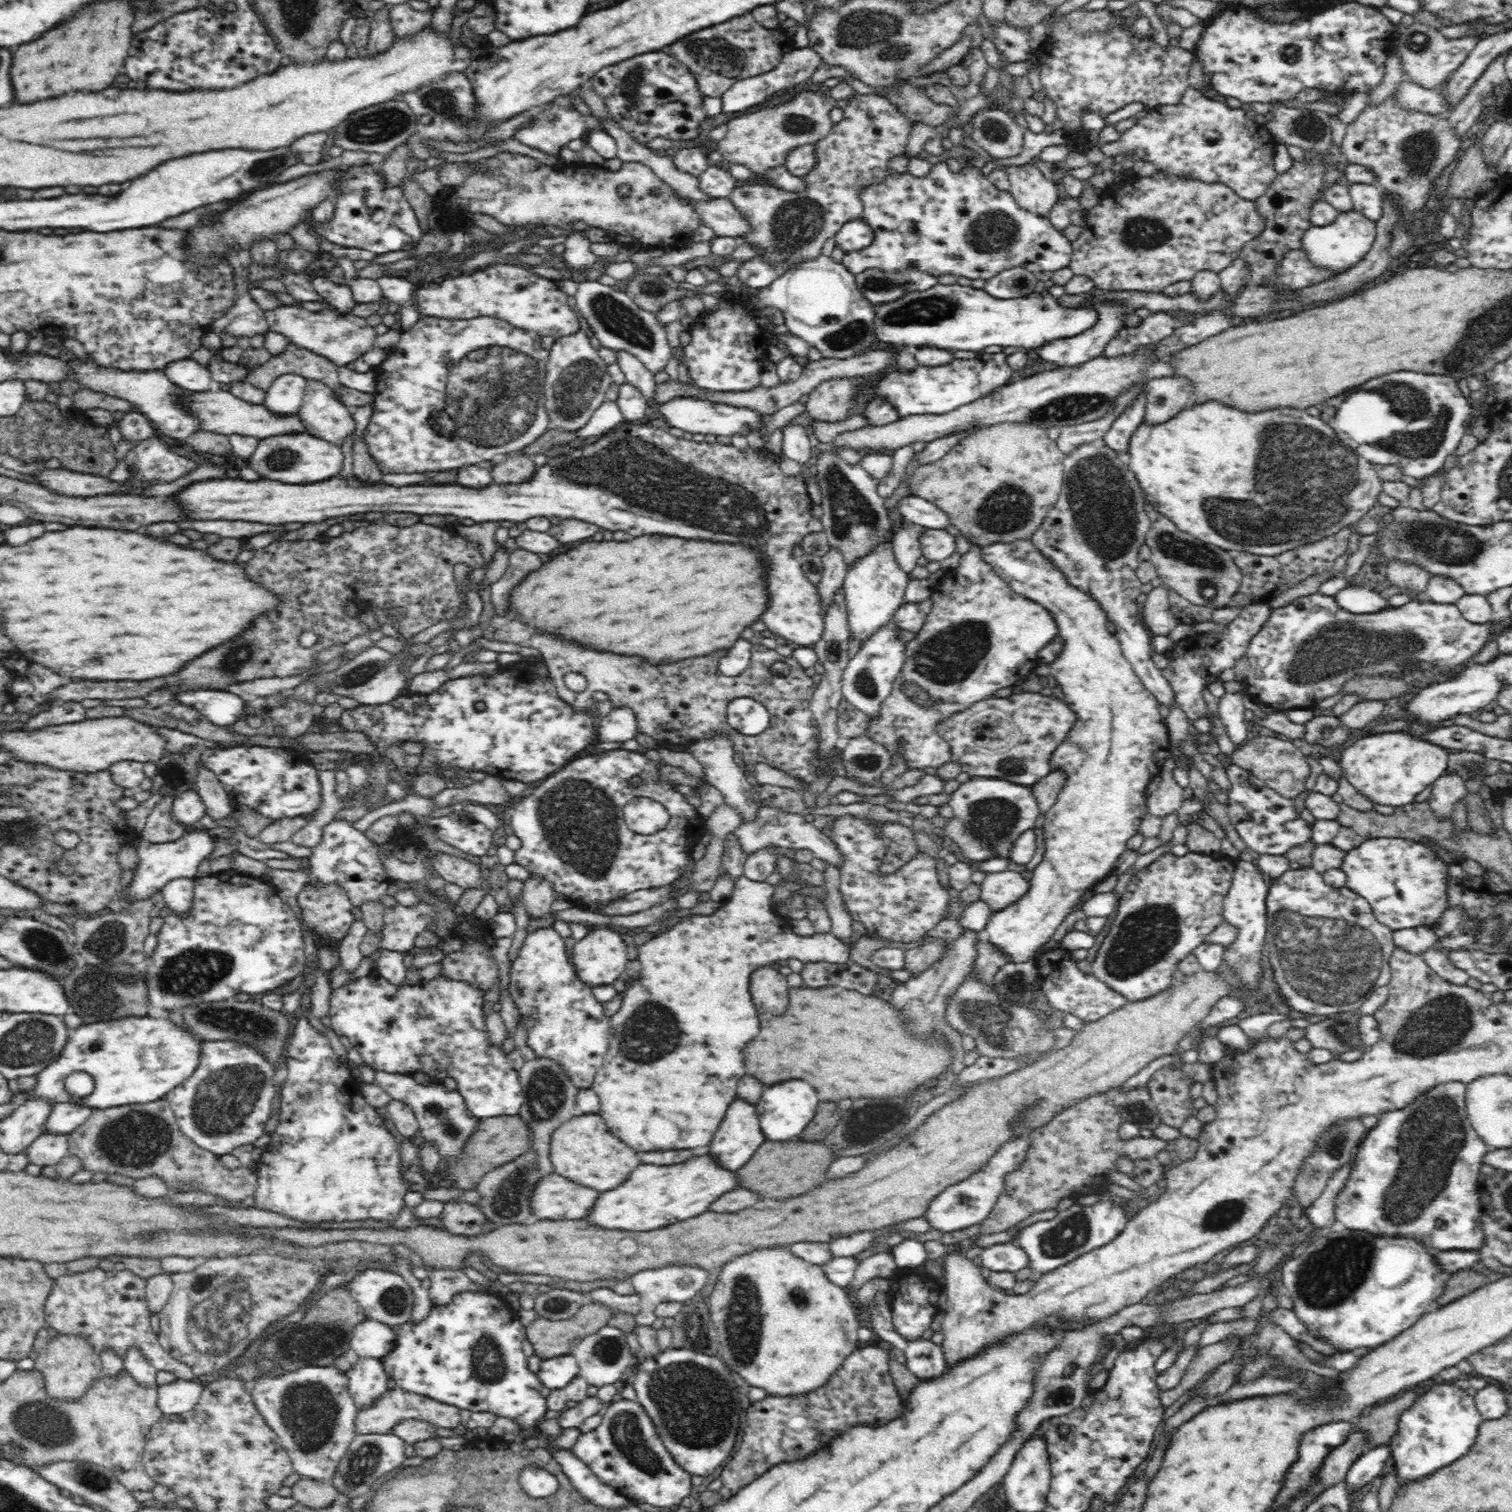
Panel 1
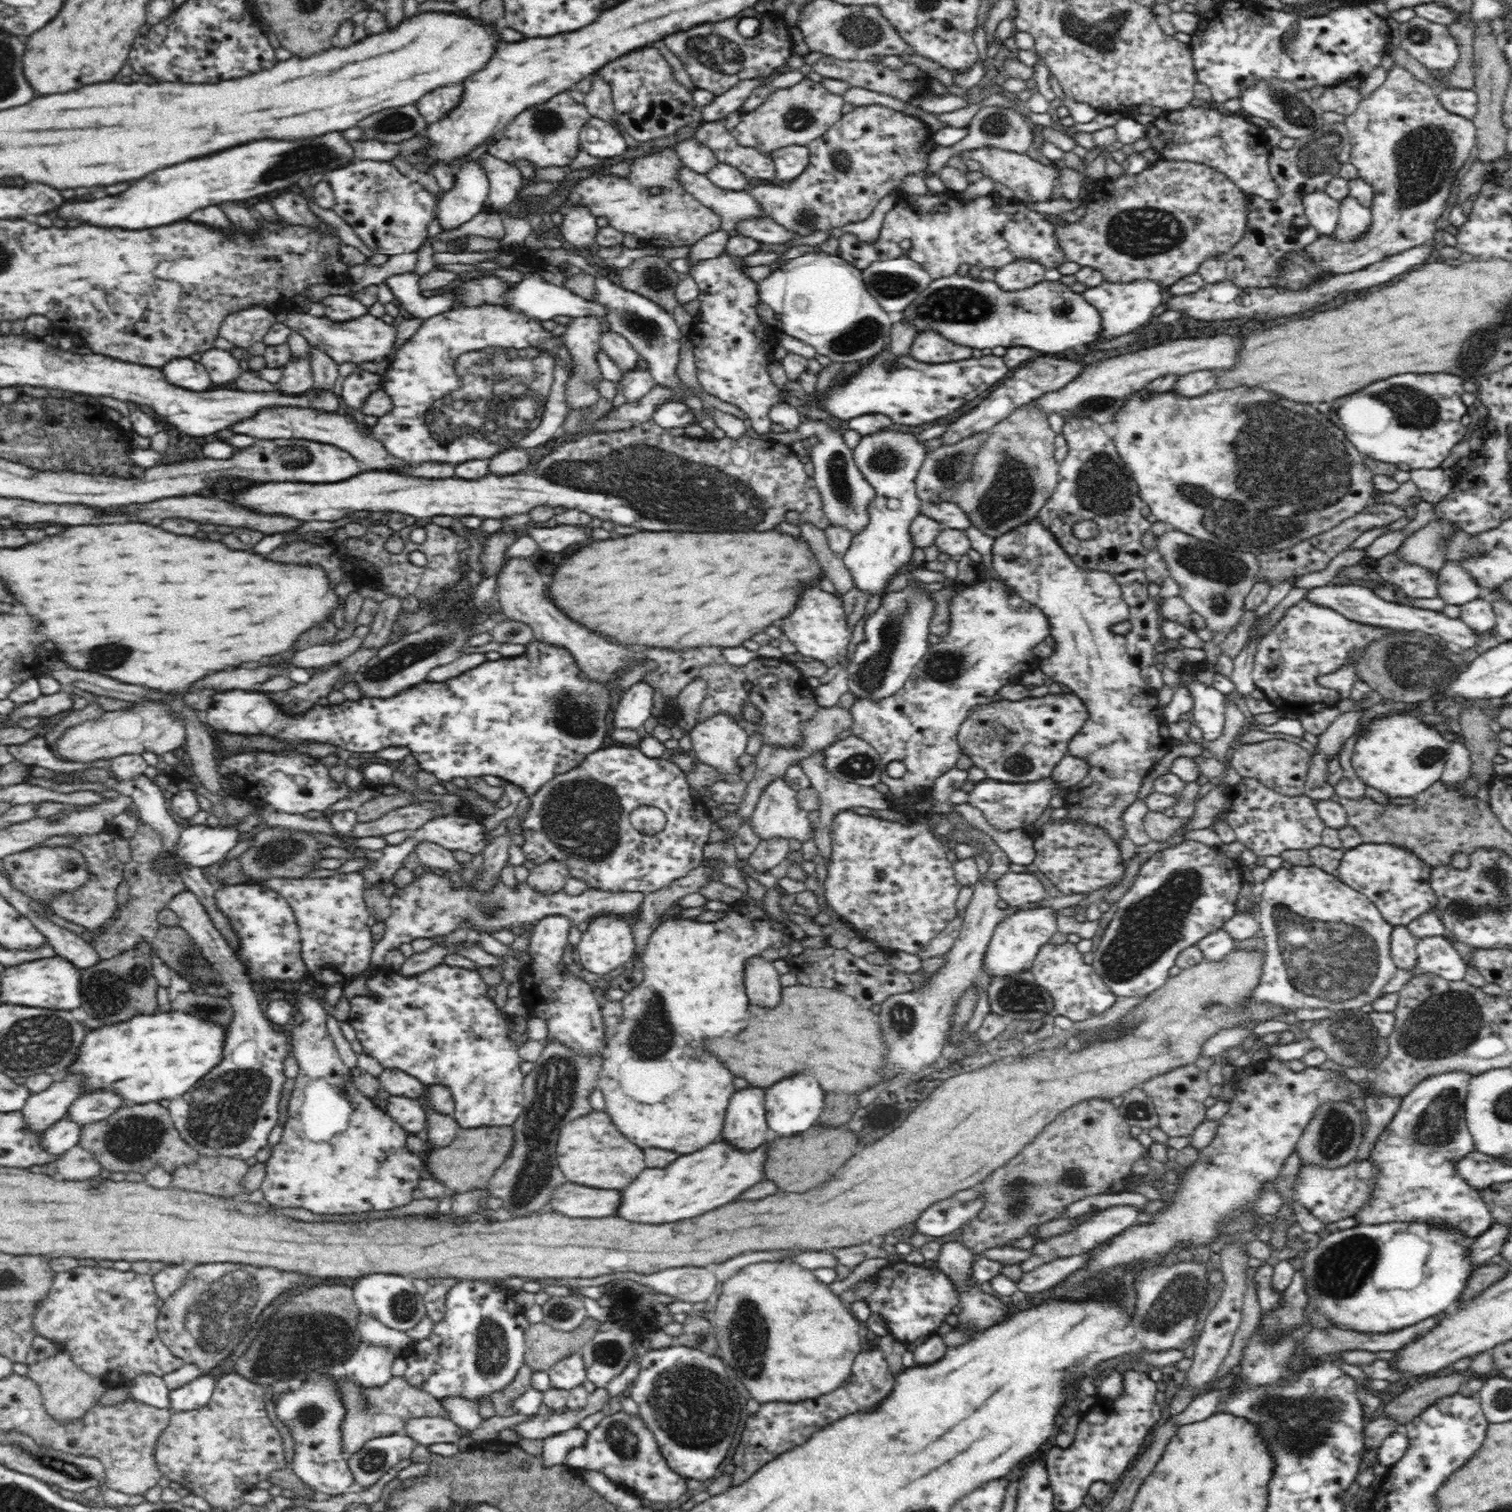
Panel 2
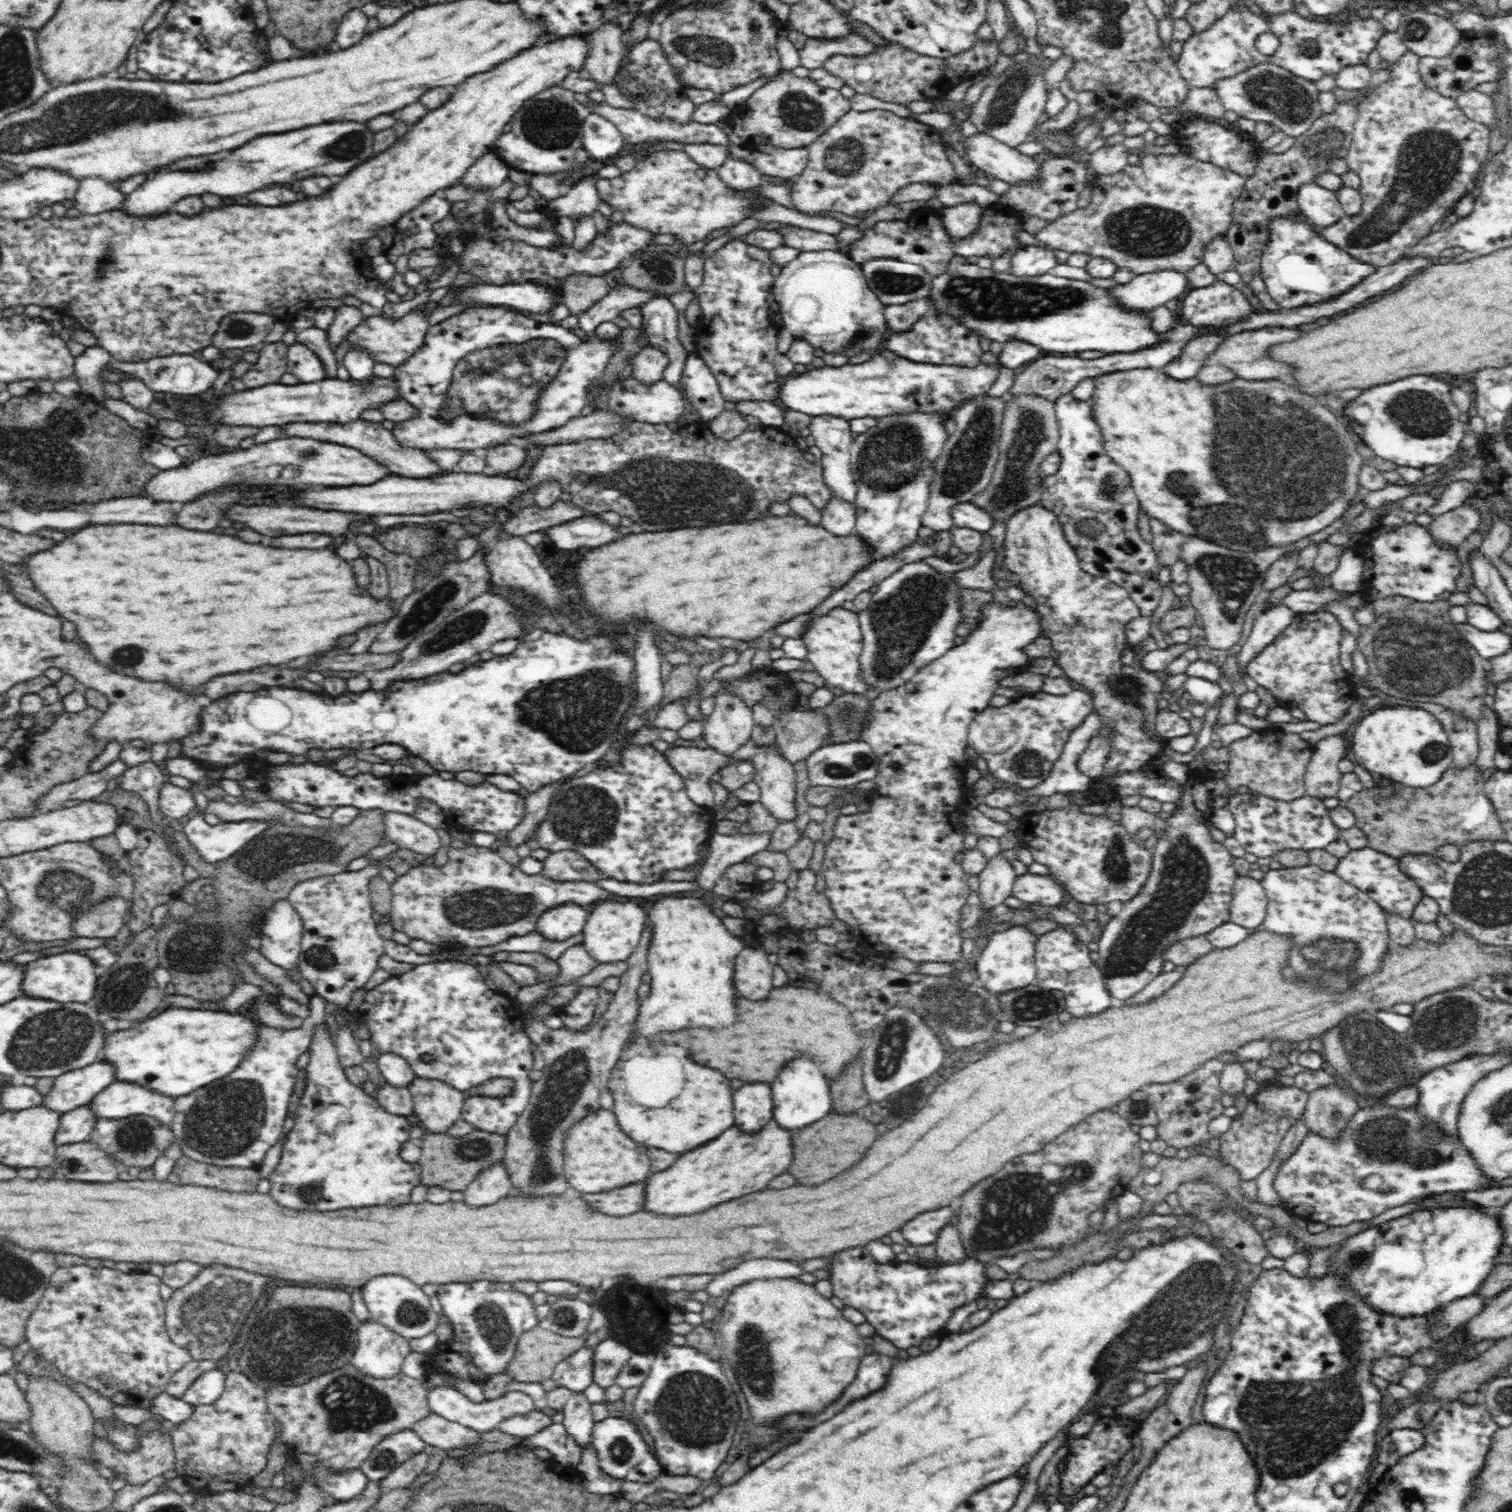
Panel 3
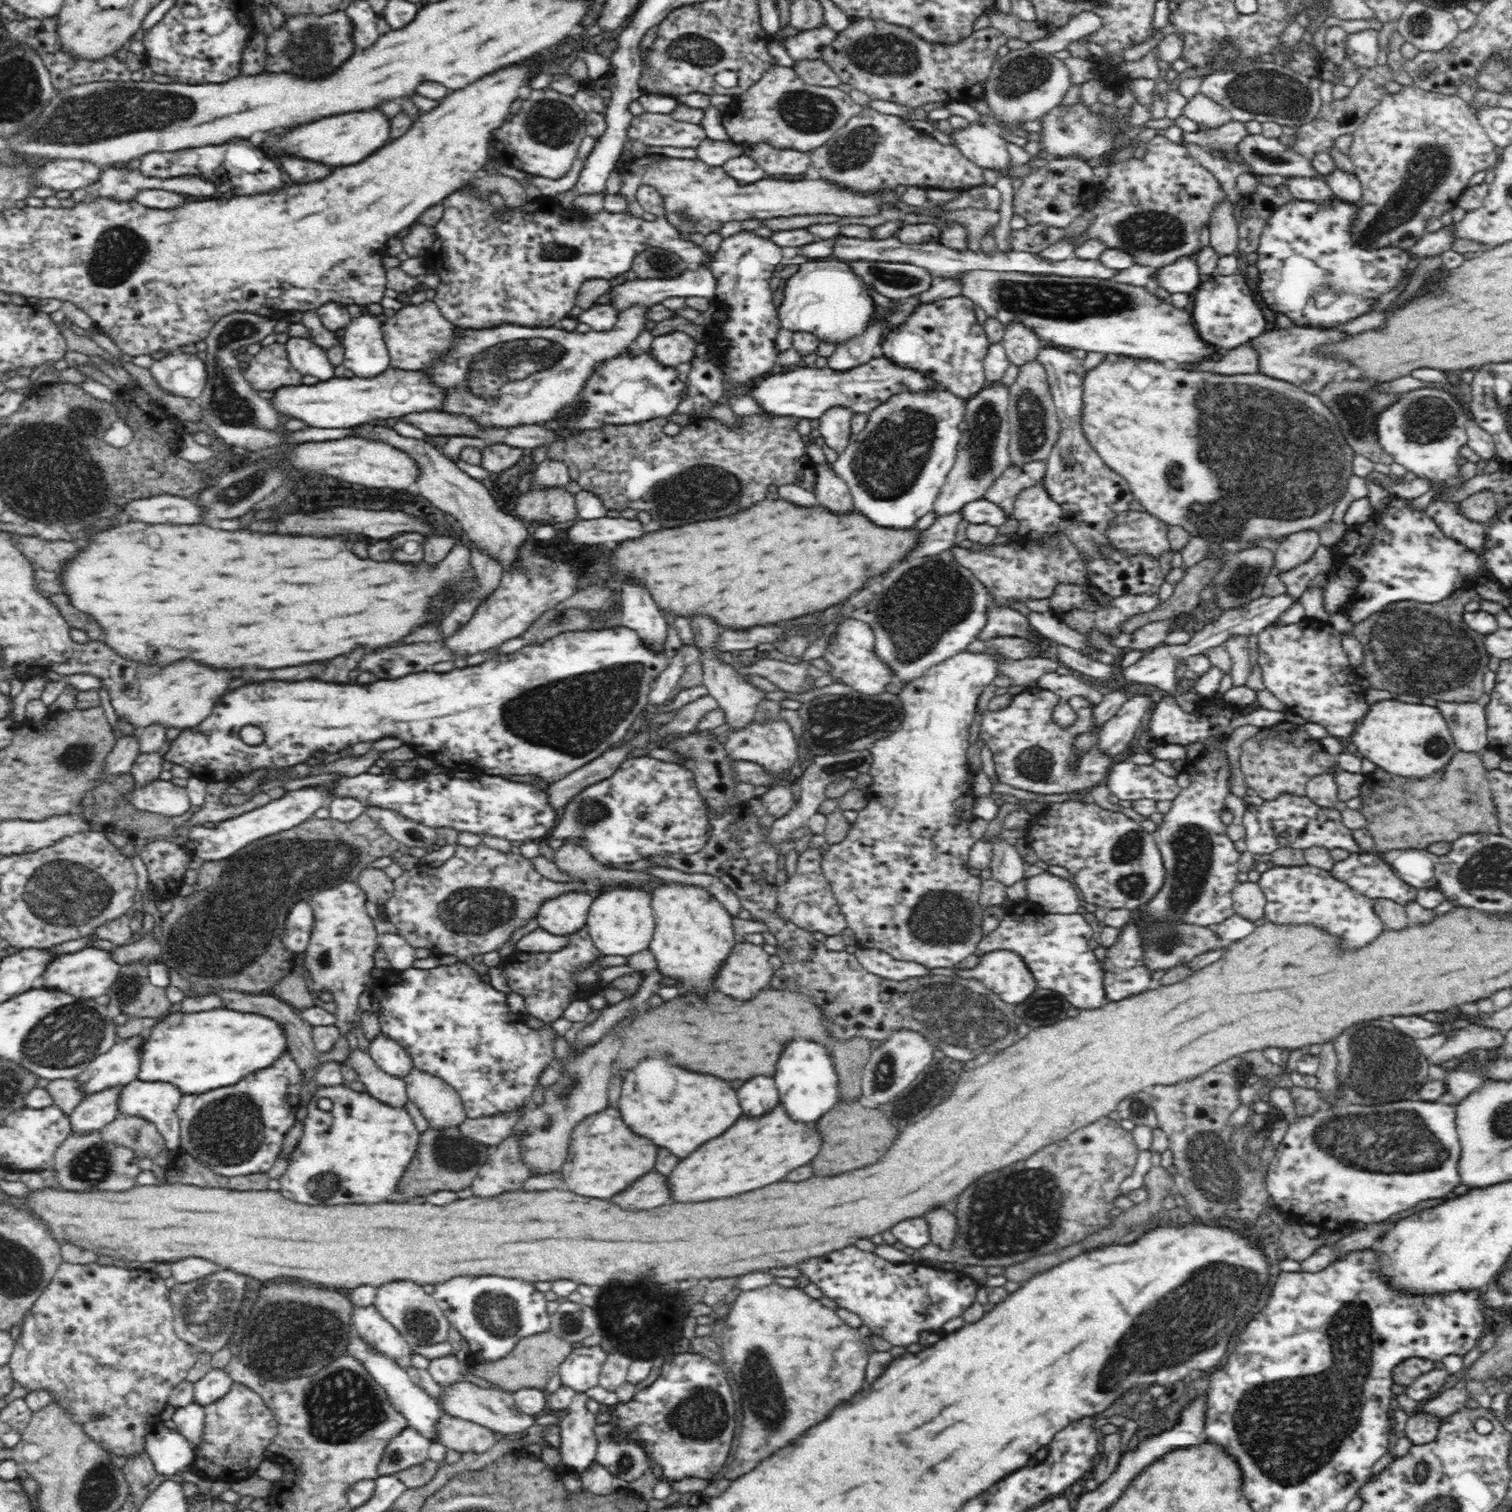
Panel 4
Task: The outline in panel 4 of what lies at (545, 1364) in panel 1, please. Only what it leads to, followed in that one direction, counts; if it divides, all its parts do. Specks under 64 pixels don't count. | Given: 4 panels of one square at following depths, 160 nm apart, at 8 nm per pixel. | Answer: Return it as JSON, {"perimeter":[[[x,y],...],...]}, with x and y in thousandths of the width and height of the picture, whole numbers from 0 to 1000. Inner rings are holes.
{"perimeter":[[[397,890],[379,892],[370,903],[372,915],[382,921],[387,921],[389,919],[396,917],[397,905],[399,899],[401,899],[401,896]]]}

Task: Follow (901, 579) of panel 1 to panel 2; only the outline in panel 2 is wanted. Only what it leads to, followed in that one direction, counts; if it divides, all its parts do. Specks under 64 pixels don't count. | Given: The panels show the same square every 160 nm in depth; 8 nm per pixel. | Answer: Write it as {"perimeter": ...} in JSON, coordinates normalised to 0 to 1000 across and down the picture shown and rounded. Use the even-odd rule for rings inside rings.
{"perimeter":[[[585,284],[571,288],[569,294],[564,298],[564,302],[569,313],[578,322],[579,329],[583,331],[577,331],[574,335],[575,347],[567,354],[564,354],[563,361],[557,370],[567,390],[574,394],[581,393],[583,395],[586,393],[587,388],[595,383],[595,376],[603,371],[605,364],[601,349],[610,337],[605,325],[605,317],[610,304],[612,303],[612,298],[604,287]]]}

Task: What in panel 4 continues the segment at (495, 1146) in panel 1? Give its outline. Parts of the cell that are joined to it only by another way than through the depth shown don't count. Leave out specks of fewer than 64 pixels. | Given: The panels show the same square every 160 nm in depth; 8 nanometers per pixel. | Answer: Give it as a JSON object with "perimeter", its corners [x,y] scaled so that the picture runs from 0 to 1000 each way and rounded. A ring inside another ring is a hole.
{"perimeter":[[[284,745],[283,747],[278,749],[275,765],[265,782],[265,788],[272,792],[272,791],[283,791],[288,787],[303,788],[311,786],[317,772],[322,768],[327,759],[306,751],[303,745],[287,747]]]}

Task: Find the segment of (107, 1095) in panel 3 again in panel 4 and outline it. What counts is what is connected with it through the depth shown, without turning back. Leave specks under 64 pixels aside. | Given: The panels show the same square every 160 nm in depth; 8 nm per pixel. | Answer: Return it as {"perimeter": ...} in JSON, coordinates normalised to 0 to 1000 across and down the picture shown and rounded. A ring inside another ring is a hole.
{"perimeter":[[[90,714],[86,714],[81,718],[81,724],[79,724],[78,737],[89,737],[101,742],[104,749],[108,750],[110,760],[116,759],[119,757],[119,745],[117,733],[120,727],[118,720],[109,716],[95,716]]]}

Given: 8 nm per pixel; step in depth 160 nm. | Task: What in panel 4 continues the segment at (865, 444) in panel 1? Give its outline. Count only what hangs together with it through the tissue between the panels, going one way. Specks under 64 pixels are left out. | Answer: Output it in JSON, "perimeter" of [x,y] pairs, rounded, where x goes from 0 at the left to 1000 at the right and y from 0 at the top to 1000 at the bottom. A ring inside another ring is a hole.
{"perimeter":[[[853,216],[853,217],[840,218],[840,220],[835,221],[835,224],[826,225],[825,228],[828,226],[828,229],[832,233],[831,236],[832,236],[832,243],[833,245],[831,245],[831,246],[835,247],[835,249],[841,249],[846,252],[854,253],[854,255],[860,255],[864,259],[869,261],[876,254],[878,254],[884,246],[893,245],[893,242],[890,239],[884,239],[884,238],[873,237],[869,234],[870,229],[876,229],[878,226],[888,225],[889,222],[890,221],[885,220],[885,218],[866,218],[866,217]]]}

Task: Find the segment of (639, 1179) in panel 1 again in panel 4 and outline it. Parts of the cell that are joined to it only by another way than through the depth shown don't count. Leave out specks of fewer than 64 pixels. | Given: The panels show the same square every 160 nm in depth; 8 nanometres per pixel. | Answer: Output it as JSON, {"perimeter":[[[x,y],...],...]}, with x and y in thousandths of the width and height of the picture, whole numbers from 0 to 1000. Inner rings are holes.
{"perimeter":[[[513,731],[509,737],[501,741],[491,738],[483,747],[462,759],[456,766],[452,766],[446,772],[443,776],[443,784],[448,787],[448,790],[446,790],[446,795],[483,792],[508,784],[509,782],[515,782],[522,774],[534,770],[542,762],[542,755],[544,753],[538,745],[524,742],[517,731]]]}

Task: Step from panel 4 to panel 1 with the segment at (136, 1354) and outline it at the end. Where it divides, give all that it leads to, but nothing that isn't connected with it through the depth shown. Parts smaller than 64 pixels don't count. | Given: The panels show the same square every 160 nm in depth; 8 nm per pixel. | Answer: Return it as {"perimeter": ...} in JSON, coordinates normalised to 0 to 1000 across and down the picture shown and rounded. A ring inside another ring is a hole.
{"perimeter":[[[62,839],[57,841],[46,843],[44,842],[36,846],[34,853],[30,859],[29,864],[29,871],[32,876],[41,882],[54,882],[57,885],[58,889],[62,890],[63,893],[67,892],[75,892],[79,897],[86,892],[86,890],[91,890],[95,897],[99,900],[104,907],[115,908],[116,912],[127,913],[130,908],[123,903],[118,897],[113,896],[106,888],[104,882],[99,878],[99,867],[97,862],[97,847],[86,841],[85,839],[81,841],[69,841]]]}

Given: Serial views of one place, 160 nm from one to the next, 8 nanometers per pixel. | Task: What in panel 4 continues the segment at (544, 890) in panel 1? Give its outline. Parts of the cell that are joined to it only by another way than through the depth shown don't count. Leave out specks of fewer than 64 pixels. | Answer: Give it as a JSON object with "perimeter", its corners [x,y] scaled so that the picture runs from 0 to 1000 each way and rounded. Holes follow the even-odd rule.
{"perimeter":[[[380,557],[367,562],[365,569],[370,576],[377,579],[378,582],[391,583],[394,586],[419,585],[427,586],[431,585],[434,580],[427,575],[413,575],[401,574],[387,562],[386,559]]]}

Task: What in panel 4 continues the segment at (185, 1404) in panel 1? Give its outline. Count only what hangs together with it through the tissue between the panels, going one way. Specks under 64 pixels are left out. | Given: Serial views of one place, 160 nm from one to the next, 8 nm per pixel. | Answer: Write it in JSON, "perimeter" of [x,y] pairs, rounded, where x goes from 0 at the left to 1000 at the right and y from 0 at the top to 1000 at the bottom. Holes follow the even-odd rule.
{"perimeter":[[[146,903],[140,905],[132,913],[128,915],[128,927],[134,931],[143,927],[151,922],[153,914],[152,909],[149,909]]]}

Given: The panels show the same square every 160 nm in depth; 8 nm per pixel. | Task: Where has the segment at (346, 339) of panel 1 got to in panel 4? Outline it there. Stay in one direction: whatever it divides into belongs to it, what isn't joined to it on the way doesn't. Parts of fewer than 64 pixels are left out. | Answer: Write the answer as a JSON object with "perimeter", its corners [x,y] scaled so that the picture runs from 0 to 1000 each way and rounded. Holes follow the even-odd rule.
{"perimeter":[[[282,198],[278,201],[266,203],[259,210],[255,210],[251,217],[257,231],[258,242],[271,245],[279,245],[284,238],[287,238],[290,234],[294,234],[298,230],[298,225],[300,224],[302,217],[302,215],[292,208],[286,198]]]}

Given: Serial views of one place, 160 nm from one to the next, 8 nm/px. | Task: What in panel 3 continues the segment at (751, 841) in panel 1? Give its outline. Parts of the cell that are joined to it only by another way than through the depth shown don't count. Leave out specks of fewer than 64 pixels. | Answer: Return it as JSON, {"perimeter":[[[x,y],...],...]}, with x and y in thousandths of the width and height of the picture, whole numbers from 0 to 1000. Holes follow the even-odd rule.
{"perimeter":[[[496,489],[487,499],[484,499],[485,502],[492,502],[496,503],[499,509],[498,516],[503,520],[502,530],[505,532],[509,540],[513,541],[513,545],[524,543],[528,540],[526,534],[526,511],[524,505],[518,503],[513,494],[503,494],[499,493]]]}

